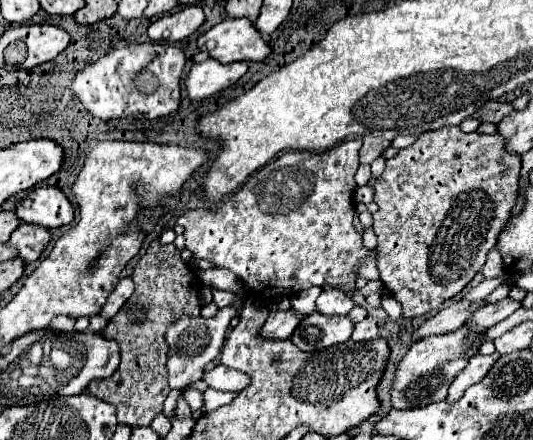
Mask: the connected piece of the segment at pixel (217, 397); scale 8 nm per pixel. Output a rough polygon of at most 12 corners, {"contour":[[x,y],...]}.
{"contour":[[206,389],[204,413],[232,403],[238,393]]}

